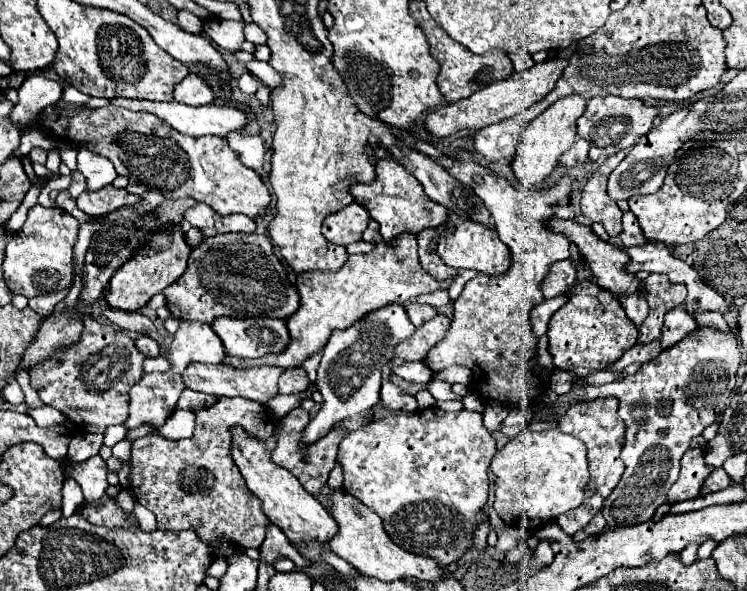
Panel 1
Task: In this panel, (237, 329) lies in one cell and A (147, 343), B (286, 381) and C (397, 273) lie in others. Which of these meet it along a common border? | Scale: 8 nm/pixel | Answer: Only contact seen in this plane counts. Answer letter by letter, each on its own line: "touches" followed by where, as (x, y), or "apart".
A: apart
B: apart
C: touches (268, 354)

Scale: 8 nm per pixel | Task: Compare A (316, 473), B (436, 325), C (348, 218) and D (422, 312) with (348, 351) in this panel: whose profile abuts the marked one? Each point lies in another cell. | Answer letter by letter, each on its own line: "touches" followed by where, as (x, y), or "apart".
A: touches (316, 440)
B: touches (402, 340)
C: apart
D: touches (408, 316)

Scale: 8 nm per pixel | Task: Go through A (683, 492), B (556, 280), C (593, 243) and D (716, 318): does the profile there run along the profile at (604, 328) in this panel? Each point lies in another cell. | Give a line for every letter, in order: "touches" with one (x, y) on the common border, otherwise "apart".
A: apart
B: touches (570, 286)
C: touches (604, 287)
D: apart

